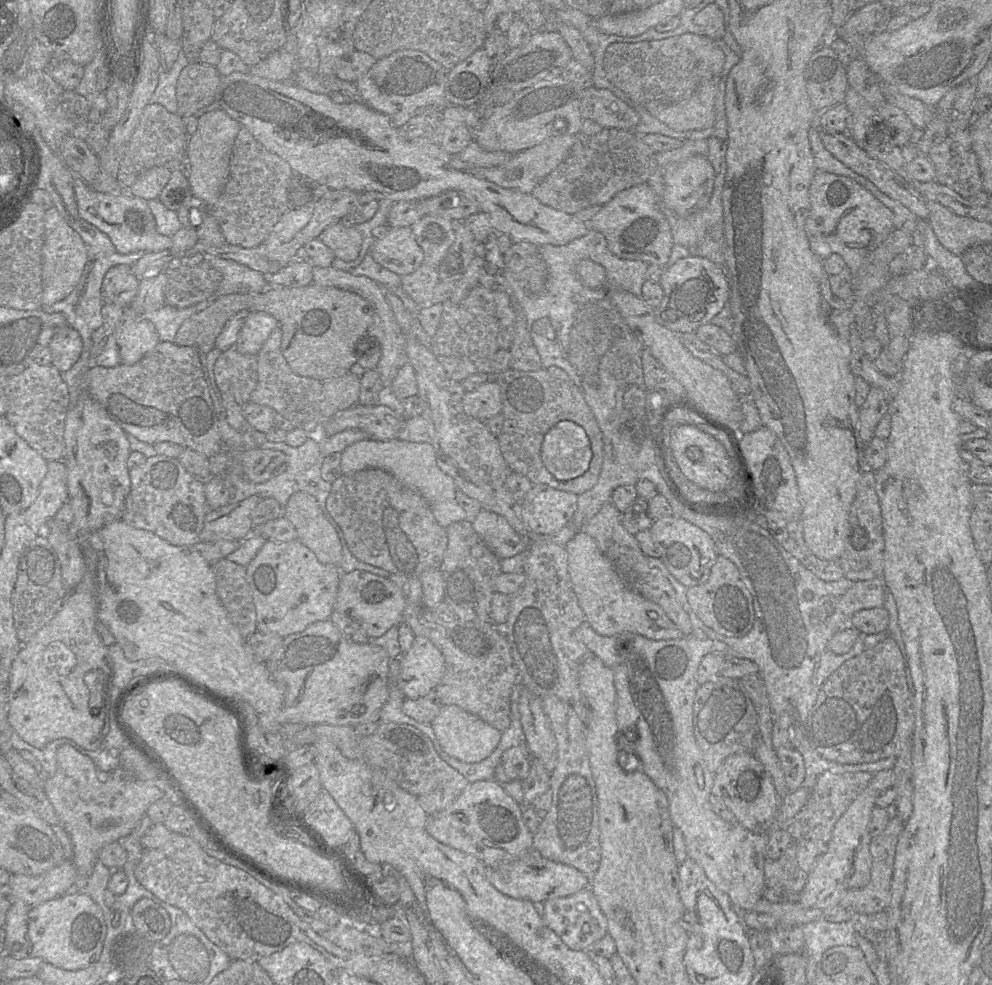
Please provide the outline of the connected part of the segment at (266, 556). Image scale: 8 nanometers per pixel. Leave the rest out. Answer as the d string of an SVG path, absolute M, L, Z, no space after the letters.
M299 539L289 542L267 540L246 566L256 609L257 629L282 637L302 632L317 621L328 620L342 572L339 566L322 564Z

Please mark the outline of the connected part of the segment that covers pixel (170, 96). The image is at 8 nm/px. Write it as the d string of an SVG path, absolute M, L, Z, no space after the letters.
M182 51L172 68L160 74L158 85L148 104L160 104L170 113L177 114L177 82L183 69L190 63L191 61Z

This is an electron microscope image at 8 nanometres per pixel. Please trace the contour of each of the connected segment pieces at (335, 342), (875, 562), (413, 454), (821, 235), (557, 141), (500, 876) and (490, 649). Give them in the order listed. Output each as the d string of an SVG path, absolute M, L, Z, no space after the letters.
M311 283L311 284L306 285L304 287L269 287L265 291L259 292L259 293L248 293L248 294L234 293L234 294L227 294L227 295L217 297L209 307L202 310L200 313L192 316L191 318L186 320L180 326L180 328L178 329L178 331L176 333L174 343L179 346L193 347L193 348L197 349L199 353L208 354L209 352L211 352L215 348L216 339L220 335L220 333L222 332L227 321L230 318L232 318L236 313L238 313L240 310L263 311L263 312L273 316L278 321L278 324L279 324L280 328L282 329L283 335L282 335L281 350L282 350L282 354L283 354L285 360L287 361L289 367L292 369L292 371L294 373L296 373L299 376L316 379L321 382L335 379L335 378L339 378L339 377L345 376L350 373L351 368L355 364L357 364L357 351L360 352L362 350L362 348L364 348L365 346L368 346L370 344L369 342L365 343L364 337L366 337L366 335L368 335L367 334L368 329L370 327L373 327L375 324L375 313L372 310L368 301L365 300L364 298L362 298L361 296L359 296L353 292L342 290L342 289L339 289L336 287L323 287L323 286L319 286L314 283Z
M863 471L856 485L856 496L848 518L848 535L845 549L838 560L844 577L851 581L865 581L882 578L885 540L881 507L875 490L875 472Z
M400 439L384 442L363 441L346 448L341 455L342 475L370 468L381 469L392 474L403 485L418 492L427 500L441 527L448 528L453 523L466 520L466 512L456 500L455 482L439 468L432 444L409 443Z
M817 171L809 188L810 211L806 220L805 231L812 252L821 260L826 260L831 254L840 255L853 277L865 263L870 254L875 251L889 236L894 228L894 214L870 191L855 180L828 172Z
M572 134L552 136L532 148L513 154L508 161L499 166L474 167L461 171L467 171L476 177L487 179L507 189L517 189L531 194L534 188L569 155L575 140L576 135Z
M535 850L500 867L486 867L486 871L487 878L499 892L515 899L530 900L533 903L575 894L588 887L590 883L590 879L578 869L545 859Z
M391 574L388 580L396 584L404 595L403 621L415 636L428 638L443 654L445 672L435 687L442 706L456 705L500 732L508 729L511 724L510 699L513 689L519 685L519 671L501 628L491 621L455 619L447 623L435 620L423 602L419 578Z

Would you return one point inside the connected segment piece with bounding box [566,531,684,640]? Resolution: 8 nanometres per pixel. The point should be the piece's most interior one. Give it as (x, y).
(611, 606)

